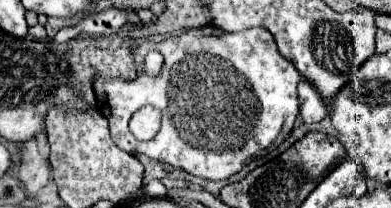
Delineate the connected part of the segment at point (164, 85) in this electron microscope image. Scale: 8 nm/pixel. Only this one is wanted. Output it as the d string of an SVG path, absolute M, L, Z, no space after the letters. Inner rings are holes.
M203 26L181 36L167 38L163 42L143 42L133 50L133 54L137 66L141 68L135 80L95 80L97 108L109 120L113 142L129 154L145 154L205 180L227 180L233 174L241 172L241 168L257 158L265 148L269 148L275 142L277 134L283 130L285 122L291 124L299 114L299 110L289 110L289 106L297 106L297 84L301 80L301 74L279 54L273 36L265 28L223 32L217 26ZM149 50L161 52L165 58L161 74L157 76L145 74L143 68L143 60ZM145 104L161 108L163 126L153 140L139 142L129 132L129 118Z

